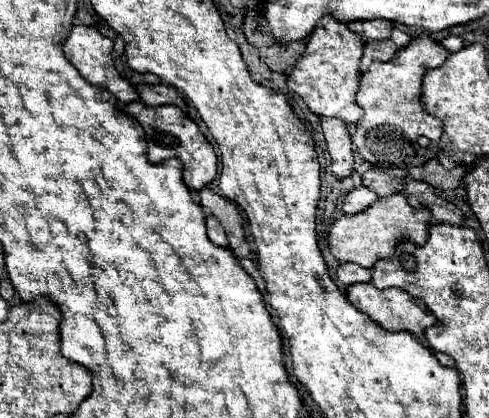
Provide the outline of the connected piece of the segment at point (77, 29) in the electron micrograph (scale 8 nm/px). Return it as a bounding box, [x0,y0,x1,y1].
[62,26,138,104]

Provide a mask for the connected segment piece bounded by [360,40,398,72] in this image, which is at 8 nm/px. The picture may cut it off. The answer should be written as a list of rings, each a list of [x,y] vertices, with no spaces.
[[[374,40],[374,42],[368,42],[366,48],[364,48],[364,56],[362,56],[362,62],[360,62],[360,72],[364,72],[372,60],[380,60],[380,62],[388,62],[396,56],[398,52],[398,46],[392,42],[392,40]]]

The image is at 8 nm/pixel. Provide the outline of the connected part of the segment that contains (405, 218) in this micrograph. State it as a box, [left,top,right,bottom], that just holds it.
[330,194,432,268]

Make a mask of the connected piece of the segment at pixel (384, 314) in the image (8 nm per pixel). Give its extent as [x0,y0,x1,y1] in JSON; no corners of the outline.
[346,282,436,336]

